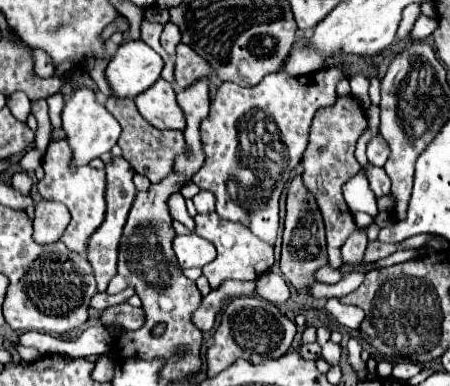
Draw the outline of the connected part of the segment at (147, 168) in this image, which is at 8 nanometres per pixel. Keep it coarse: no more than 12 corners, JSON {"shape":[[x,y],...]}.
{"shape":[[131,98],[105,106],[123,128],[119,148],[155,182],[185,150],[183,132],[157,130]]}

